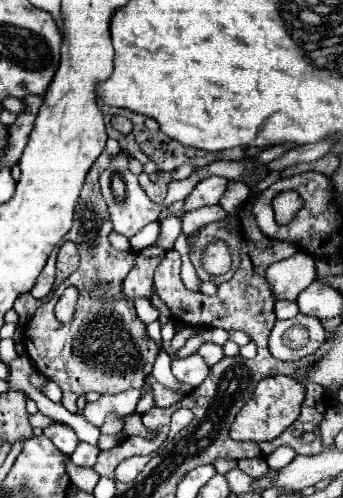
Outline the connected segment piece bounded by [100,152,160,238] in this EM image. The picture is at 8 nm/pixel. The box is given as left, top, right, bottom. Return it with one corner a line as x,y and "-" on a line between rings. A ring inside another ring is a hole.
120,152
116,156
116,160
112,160
108,170
104,170
104,174
100,176
100,186
102,186
104,200
108,204
114,232
118,232
126,238
132,238
148,222
158,220
160,206
154,204
146,196
146,192
138,184
138,178
128,170
128,152
-
114,176
122,178
126,184
124,202
116,202
112,196
112,178

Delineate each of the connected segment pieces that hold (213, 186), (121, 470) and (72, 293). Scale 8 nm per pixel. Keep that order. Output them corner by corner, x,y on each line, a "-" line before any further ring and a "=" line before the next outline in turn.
220,176
204,178
202,182
196,184
196,188
194,188
194,190
188,194
188,198
184,200
182,214
184,214
184,212
190,212
190,210
196,210
196,208
202,208
202,206
218,204
220,198
222,198
224,192
226,192
226,186
228,186
228,180
226,180
226,178
220,178
=
126,458
118,468
116,468
116,480
118,482
132,482
140,474
140,460
=
68,286
66,292
60,296
60,300
58,300
56,308
54,308
56,320
58,320
60,324
68,324
68,322
72,322
78,297
78,290
74,286

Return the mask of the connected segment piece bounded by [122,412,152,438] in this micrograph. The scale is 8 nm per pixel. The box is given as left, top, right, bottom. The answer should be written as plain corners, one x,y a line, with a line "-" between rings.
132,412
132,414
126,416
122,434
126,434
126,436
144,436
144,438
150,438
150,436
152,436
152,432
146,430
146,428
142,426
142,422
140,422
140,414
138,414
138,412

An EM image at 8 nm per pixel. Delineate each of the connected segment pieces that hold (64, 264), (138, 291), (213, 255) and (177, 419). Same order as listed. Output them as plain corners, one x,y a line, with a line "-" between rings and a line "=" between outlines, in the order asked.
67,241
59,249
56,262
56,277
53,290
57,288
79,266
78,245
=
150,246
140,252
136,258
134,268
126,276
122,284
122,292
126,298
136,300
136,298
152,298
152,274
156,266
162,262
162,248
=
224,240
210,242
208,248
202,252
202,266
212,276
226,274
230,270
230,266
232,266
230,246
=
178,408
176,414
172,414
172,428
170,428
170,434
176,434
180,432
182,428
186,428
190,422
192,422
192,412
188,408

